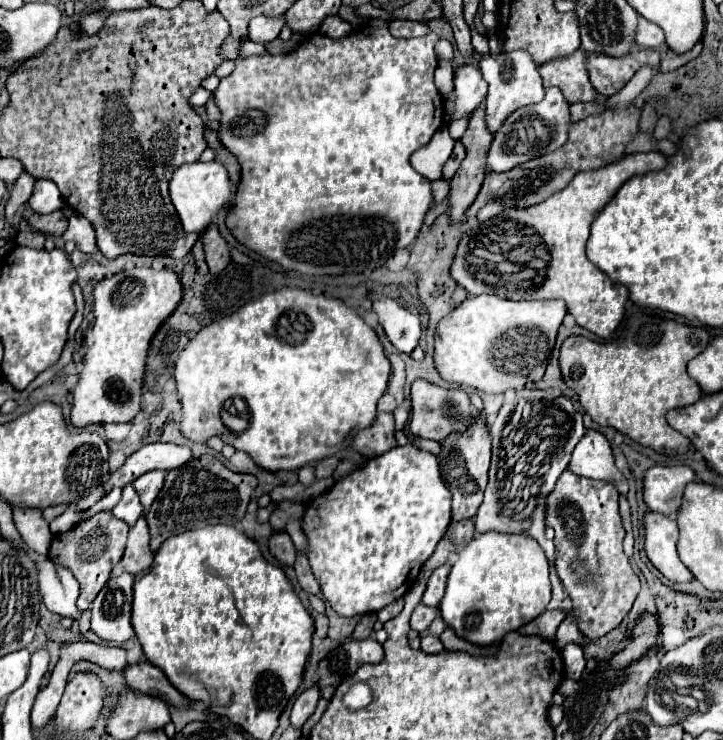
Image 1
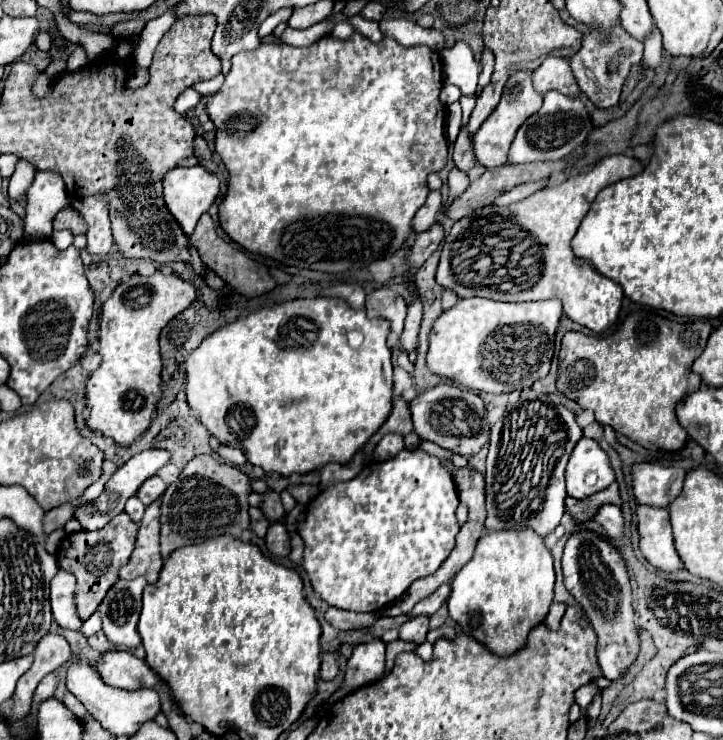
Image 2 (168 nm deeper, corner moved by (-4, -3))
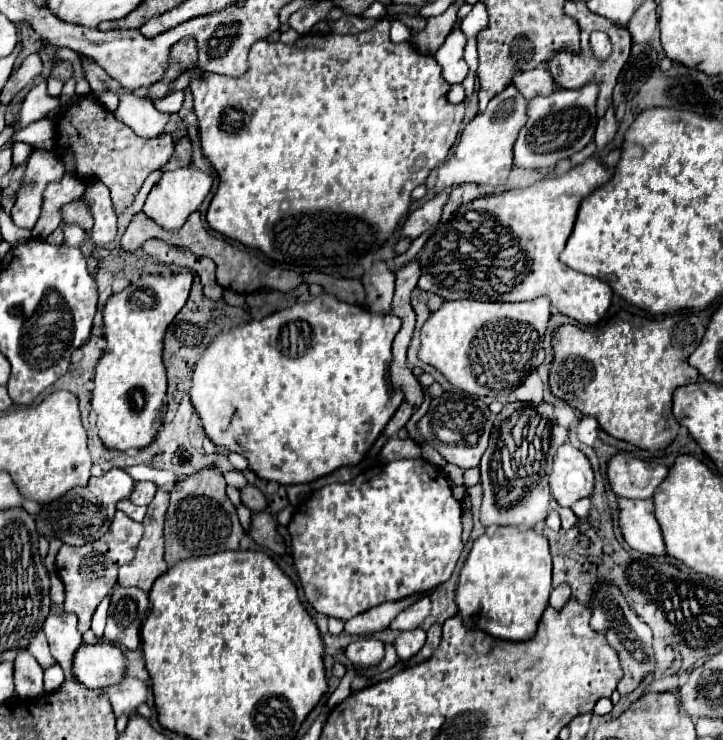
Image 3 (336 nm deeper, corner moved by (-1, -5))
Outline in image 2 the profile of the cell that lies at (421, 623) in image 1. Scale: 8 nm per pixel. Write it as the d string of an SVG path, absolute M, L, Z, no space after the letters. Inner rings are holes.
M419 616L419 618L411 618L409 622L405 622L399 628L399 638L405 640L405 642L423 644L427 632L429 632L429 618L427 616Z

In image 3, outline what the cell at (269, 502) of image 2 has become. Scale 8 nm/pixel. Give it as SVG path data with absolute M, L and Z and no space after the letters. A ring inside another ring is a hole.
M248 484L246 488L240 490L240 494L242 494L242 504L248 506L252 512L264 512L268 508L266 496L256 486Z

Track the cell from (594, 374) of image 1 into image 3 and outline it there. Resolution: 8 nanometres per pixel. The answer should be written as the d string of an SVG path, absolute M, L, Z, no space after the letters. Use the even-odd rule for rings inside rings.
M620 312L612 322L596 328L566 324L554 330L554 362L550 368L550 390L556 398L586 416L594 416L602 430L618 440L626 440L644 450L664 450L678 436L680 424L672 416L672 394L676 388L694 384L698 372L688 364L690 354L700 344L706 326L690 312L668 314L662 320Z

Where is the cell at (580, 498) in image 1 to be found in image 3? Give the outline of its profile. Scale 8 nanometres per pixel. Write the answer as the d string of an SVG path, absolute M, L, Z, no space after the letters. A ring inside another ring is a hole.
M600 580L594 588L592 600L588 604L592 608L592 618L590 618L590 626L592 630L600 632L606 636L608 644L618 652L624 676L618 682L618 692L620 694L628 694L632 692L640 680L654 670L654 650L652 650L652 630L634 614L634 610L628 606L622 590L612 584L612 582L604 582Z

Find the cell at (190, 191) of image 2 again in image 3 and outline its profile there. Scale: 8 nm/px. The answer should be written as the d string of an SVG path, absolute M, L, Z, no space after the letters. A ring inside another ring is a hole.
M178 168L172 172L164 172L164 176L158 180L158 184L150 190L144 214L148 214L156 224L160 224L164 230L180 230L188 216L200 208L204 198L208 196L212 188L212 178L196 168Z

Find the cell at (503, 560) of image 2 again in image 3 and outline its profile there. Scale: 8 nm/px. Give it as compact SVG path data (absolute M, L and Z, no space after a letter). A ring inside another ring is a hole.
M498 526L474 540L456 586L458 614L468 630L482 630L508 642L530 640L552 590L548 540L528 528Z

